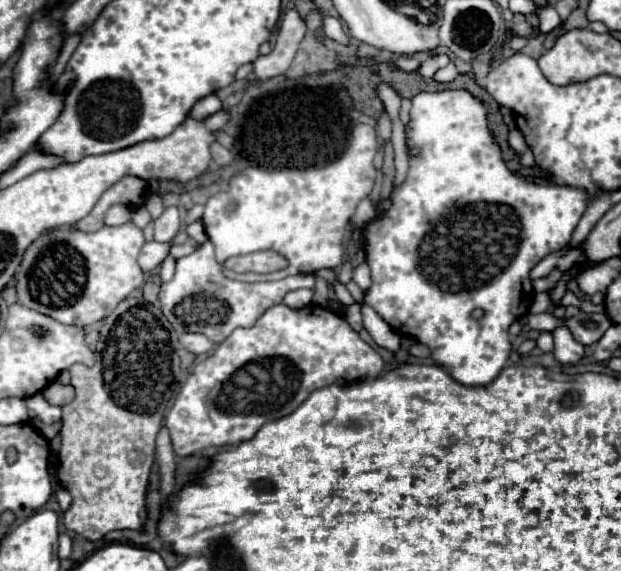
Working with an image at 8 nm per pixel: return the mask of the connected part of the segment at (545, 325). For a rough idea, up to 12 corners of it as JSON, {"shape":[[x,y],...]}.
{"shape":[[550,313],[528,315],[528,327],[552,331],[562,323]]}

